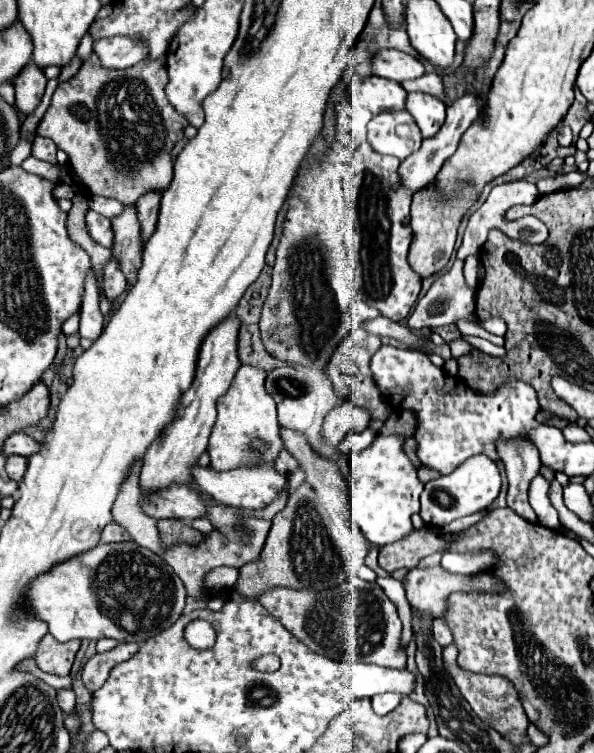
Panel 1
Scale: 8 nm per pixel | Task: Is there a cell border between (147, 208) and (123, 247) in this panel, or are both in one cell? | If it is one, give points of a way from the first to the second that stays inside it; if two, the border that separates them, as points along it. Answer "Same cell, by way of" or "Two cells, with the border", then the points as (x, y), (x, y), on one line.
Two cells, with the border (136, 203), (138, 220), (141, 224), (142, 238), (145, 243)

